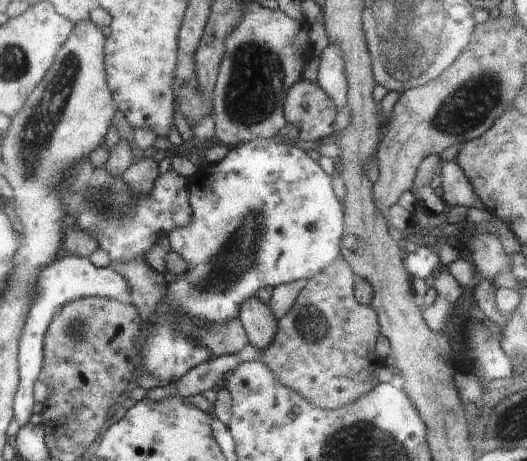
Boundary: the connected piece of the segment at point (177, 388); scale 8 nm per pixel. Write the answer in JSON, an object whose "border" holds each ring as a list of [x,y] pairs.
{"border":[[[234,354],[229,356],[220,356],[210,358],[206,363],[200,363],[198,367],[190,369],[180,381],[166,384],[163,387],[150,388],[146,394],[146,398],[157,400],[166,396],[178,396],[188,399],[195,395],[202,394],[216,385],[216,381],[232,371],[242,363],[242,359]]]}

